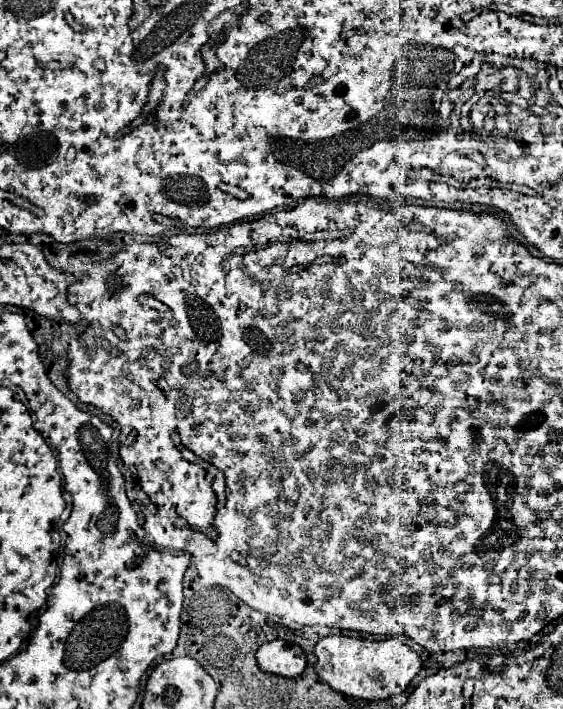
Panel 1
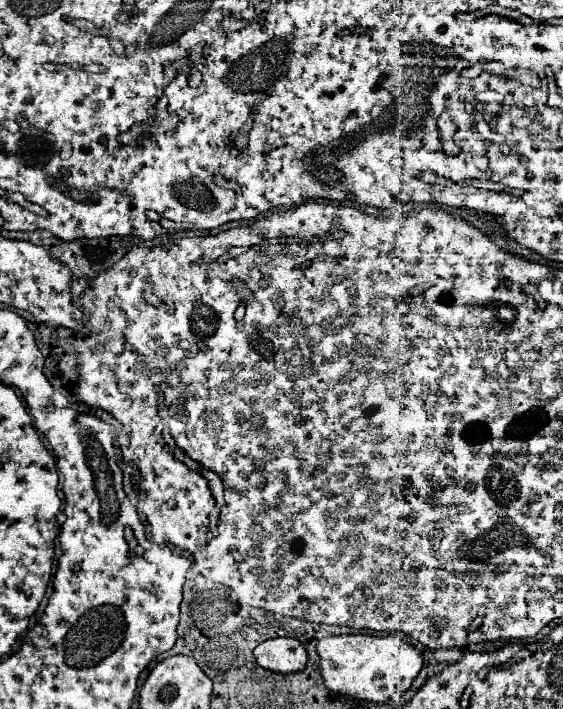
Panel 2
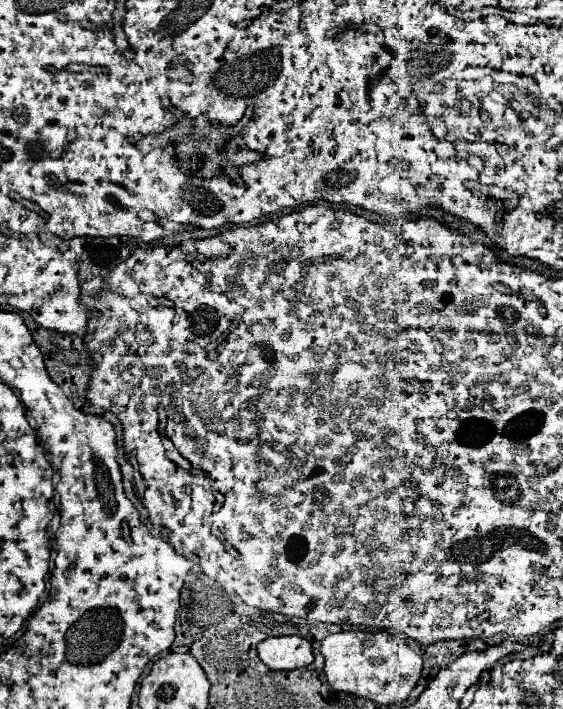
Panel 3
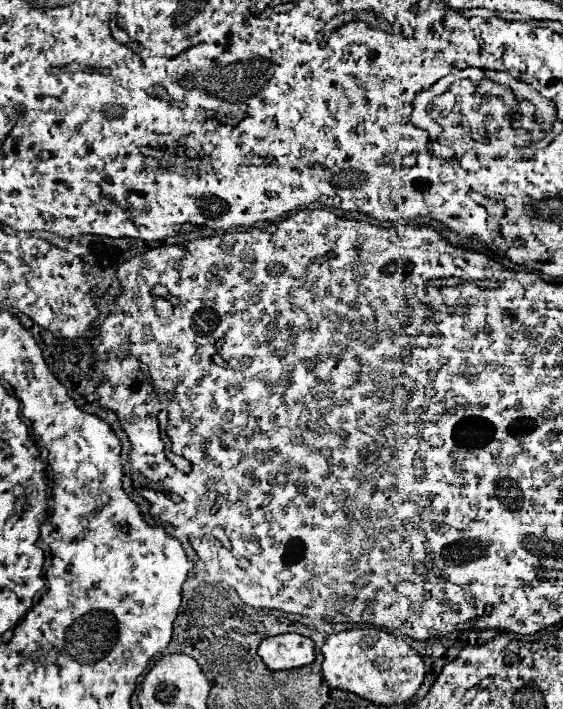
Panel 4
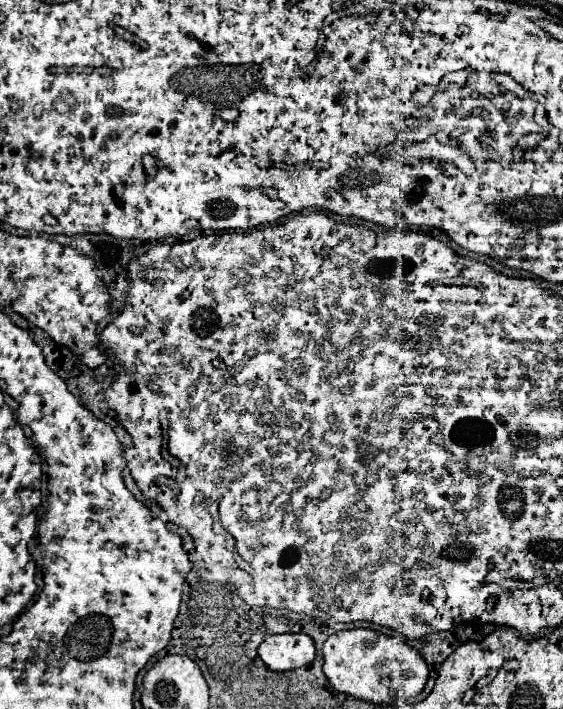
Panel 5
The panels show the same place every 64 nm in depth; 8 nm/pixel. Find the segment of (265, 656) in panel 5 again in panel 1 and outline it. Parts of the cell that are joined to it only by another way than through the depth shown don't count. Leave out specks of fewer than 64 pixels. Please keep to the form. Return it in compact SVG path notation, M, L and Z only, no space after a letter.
M272 640L262 644L256 650L256 660L260 670L294 678L300 676L306 668L306 654L300 646L284 642L284 640Z

